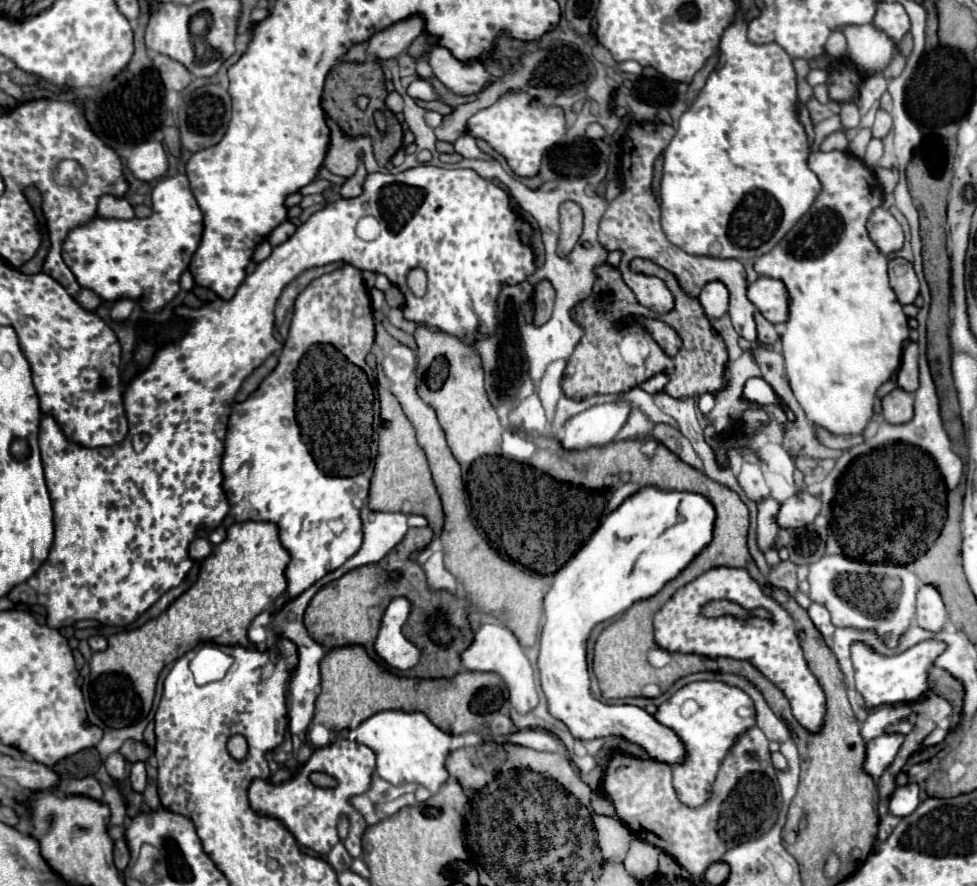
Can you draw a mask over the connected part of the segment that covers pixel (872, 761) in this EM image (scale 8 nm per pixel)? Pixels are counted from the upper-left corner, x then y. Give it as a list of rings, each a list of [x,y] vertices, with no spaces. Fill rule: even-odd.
[[[895,732],[887,736],[877,736],[871,742],[867,742],[863,772],[867,772],[877,782],[881,774],[893,764],[903,740],[905,740],[905,734]]]

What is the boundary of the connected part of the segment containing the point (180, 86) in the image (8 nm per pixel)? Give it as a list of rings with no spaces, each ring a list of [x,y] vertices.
[[[155,54],[153,56],[153,64],[159,70],[161,80],[163,80],[163,84],[165,84],[167,90],[185,90],[187,84],[191,82],[191,78],[193,78],[183,64],[171,60],[169,56]]]

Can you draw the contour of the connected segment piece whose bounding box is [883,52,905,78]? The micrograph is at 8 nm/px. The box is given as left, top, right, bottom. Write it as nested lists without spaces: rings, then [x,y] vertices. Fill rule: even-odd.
[[[895,52],[895,58],[893,58],[893,62],[891,62],[891,66],[883,72],[887,78],[891,78],[891,76],[897,76],[901,70],[905,68],[905,58],[899,54],[899,52]]]

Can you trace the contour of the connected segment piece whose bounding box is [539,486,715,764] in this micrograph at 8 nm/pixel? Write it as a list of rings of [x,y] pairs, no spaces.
[[[645,486],[613,510],[591,540],[555,574],[555,582],[543,600],[545,626],[539,644],[539,672],[549,712],[565,722],[575,738],[623,736],[643,746],[651,758],[667,764],[675,764],[685,756],[679,736],[643,708],[609,706],[591,696],[587,638],[599,622],[615,618],[631,604],[655,596],[683,572],[711,542],[713,522],[715,508],[705,496]]]

